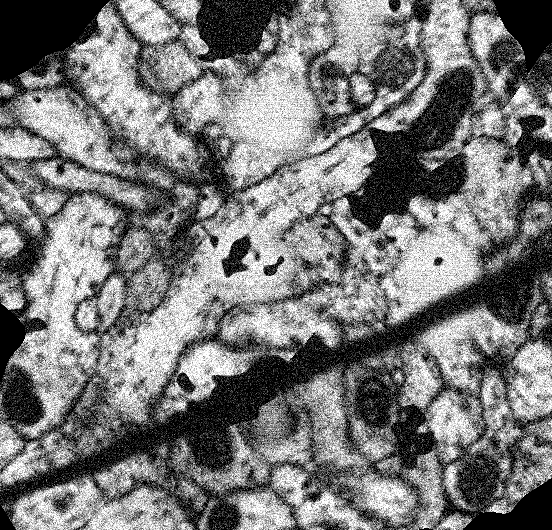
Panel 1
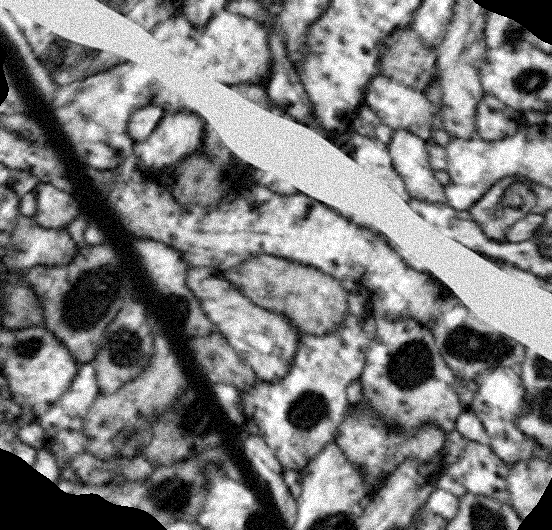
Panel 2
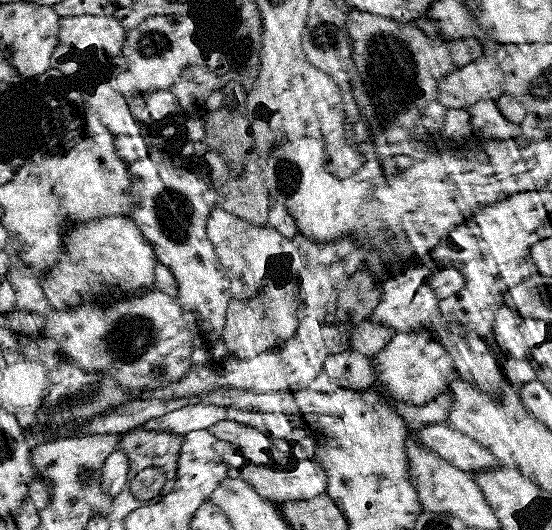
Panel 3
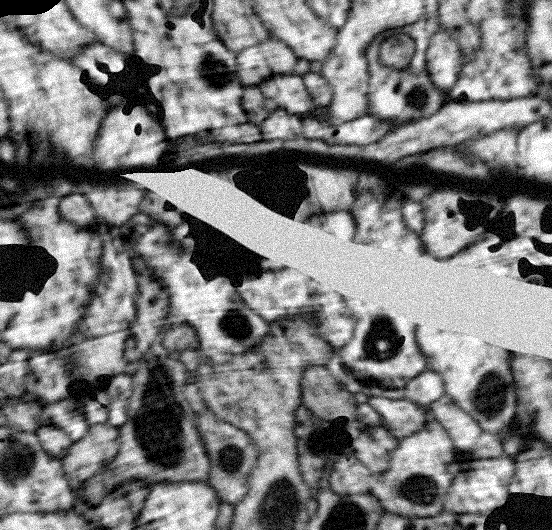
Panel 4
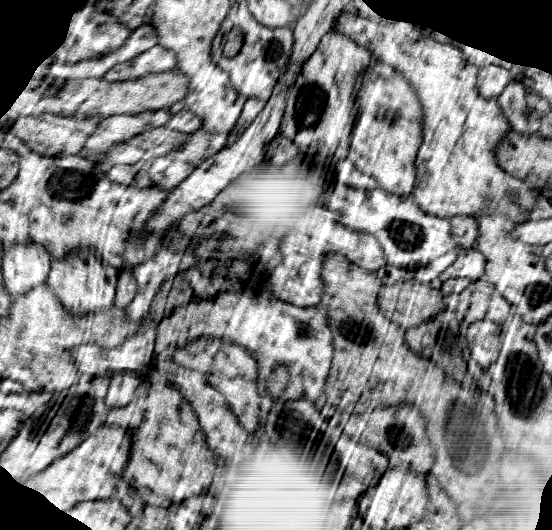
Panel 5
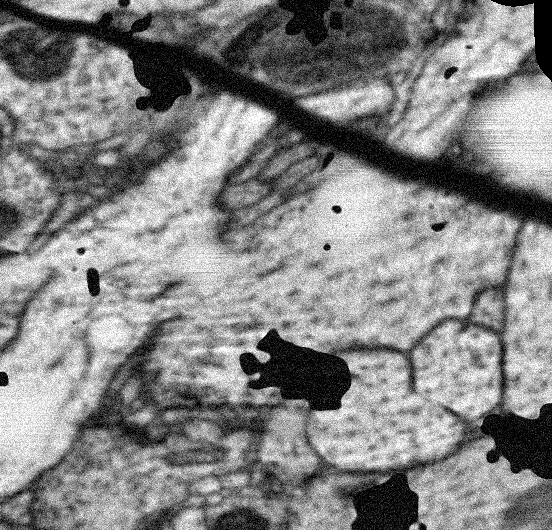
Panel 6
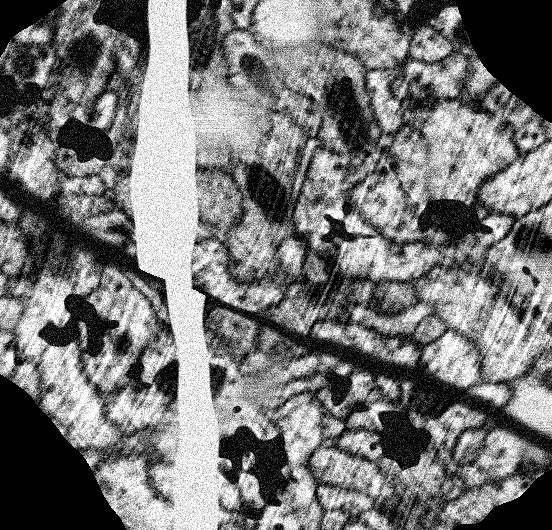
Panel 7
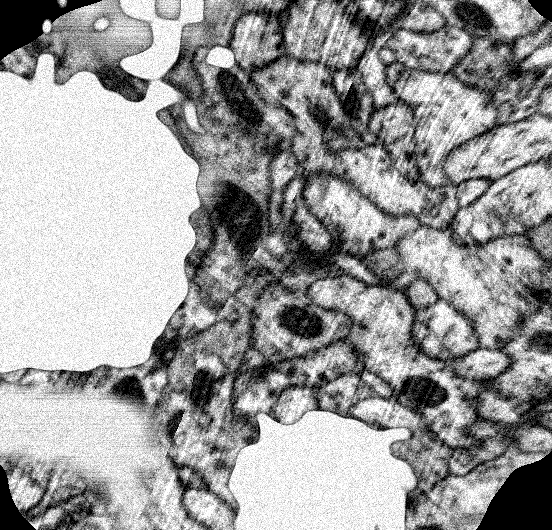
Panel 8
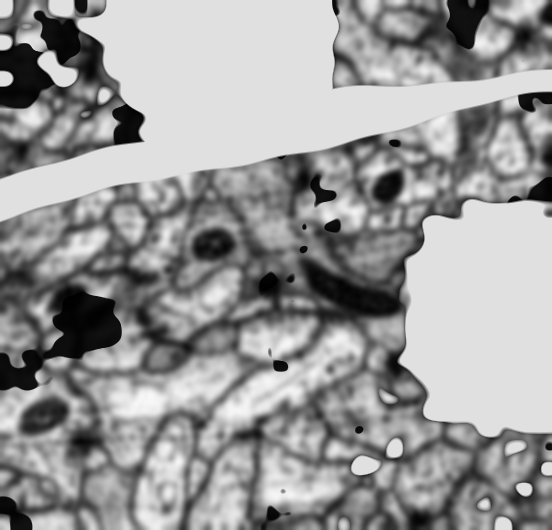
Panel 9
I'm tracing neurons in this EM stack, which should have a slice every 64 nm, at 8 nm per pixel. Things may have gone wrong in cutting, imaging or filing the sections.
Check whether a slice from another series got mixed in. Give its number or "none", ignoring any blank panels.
6

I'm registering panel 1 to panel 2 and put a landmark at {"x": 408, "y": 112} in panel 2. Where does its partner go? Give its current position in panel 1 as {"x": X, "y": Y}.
{"x": 219, "y": 90}

